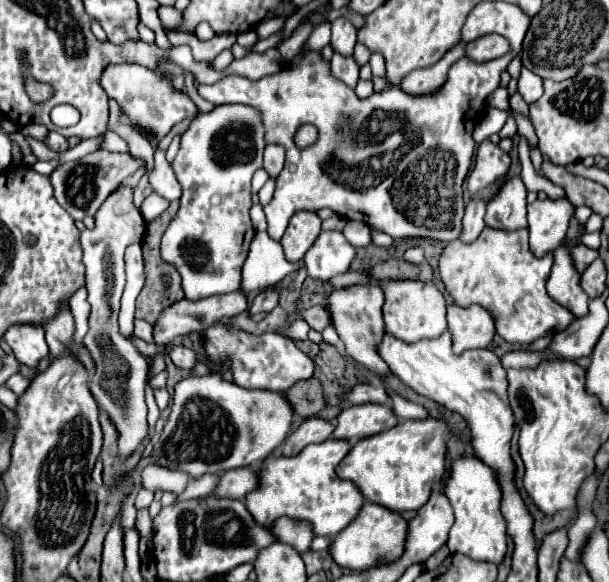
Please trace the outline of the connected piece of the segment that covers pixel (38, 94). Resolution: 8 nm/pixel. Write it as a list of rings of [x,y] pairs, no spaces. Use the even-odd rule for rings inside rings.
[[[27,76],[25,80],[25,92],[33,102],[43,102],[47,98],[51,98],[51,88],[49,86],[35,86],[37,82],[33,80],[33,76]]]

